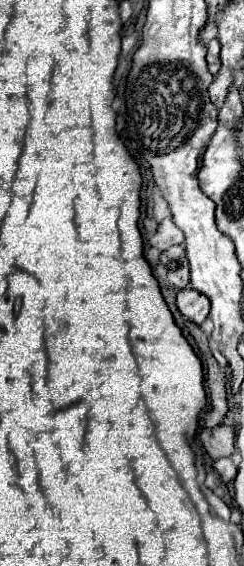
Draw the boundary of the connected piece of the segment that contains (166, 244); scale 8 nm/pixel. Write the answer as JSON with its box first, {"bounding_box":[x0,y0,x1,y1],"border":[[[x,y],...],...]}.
{"bounding_box":[149,221,183,251],"border":[[[173,221],[159,223],[155,235],[149,239],[149,245],[157,247],[159,251],[165,251],[165,249],[169,249],[171,245],[177,245],[177,243],[183,243],[183,233],[181,233],[181,229],[175,227]]]}

